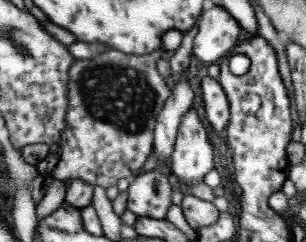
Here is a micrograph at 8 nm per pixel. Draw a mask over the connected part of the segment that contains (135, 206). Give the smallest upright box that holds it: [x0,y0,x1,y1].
[127,169,173,221]

